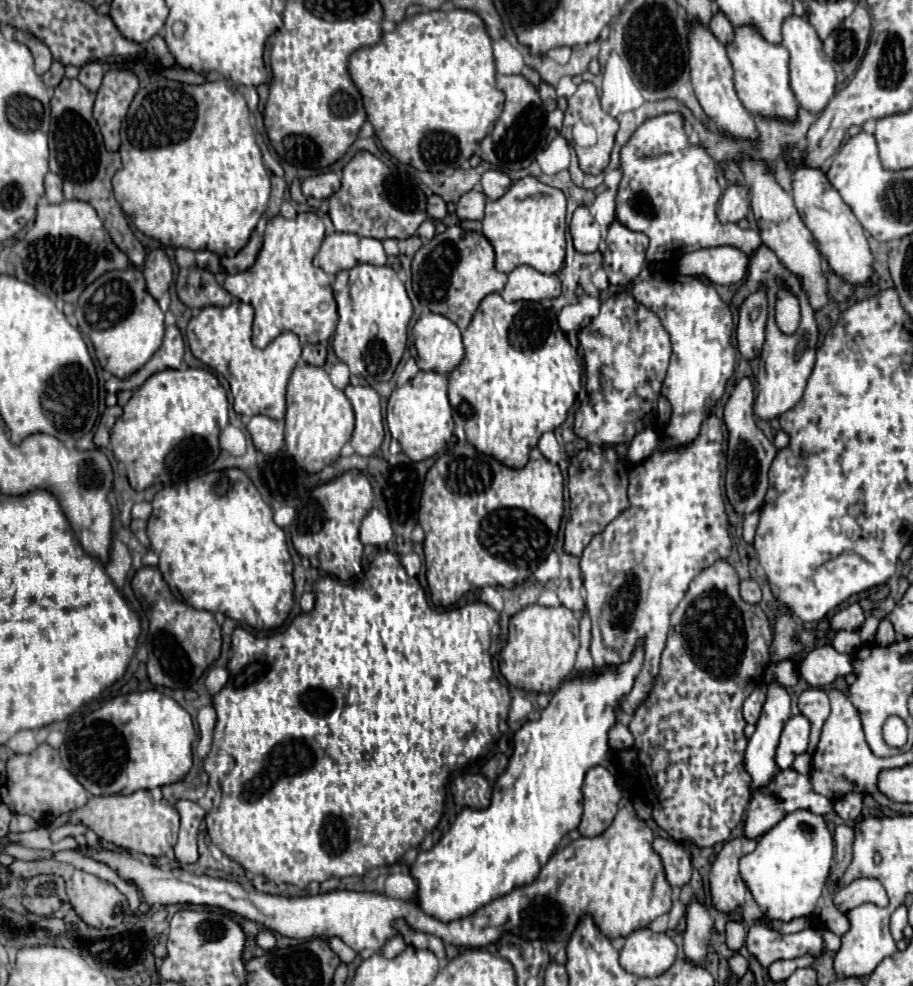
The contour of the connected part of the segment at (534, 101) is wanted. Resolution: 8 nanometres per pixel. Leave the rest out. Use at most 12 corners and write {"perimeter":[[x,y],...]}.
{"perimeter":[[496,76],[506,102],[480,158],[528,168],[546,144],[546,110],[522,76]]}

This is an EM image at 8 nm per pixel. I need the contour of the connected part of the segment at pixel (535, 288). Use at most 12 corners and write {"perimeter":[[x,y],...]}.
{"perimeter":[[532,266],[508,274],[506,302],[560,296],[560,278]]}

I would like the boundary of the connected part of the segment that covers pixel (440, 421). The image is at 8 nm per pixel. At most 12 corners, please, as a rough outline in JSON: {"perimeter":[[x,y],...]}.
{"perimeter":[[420,370],[388,398],[386,424],[412,462],[454,432],[448,378]]}

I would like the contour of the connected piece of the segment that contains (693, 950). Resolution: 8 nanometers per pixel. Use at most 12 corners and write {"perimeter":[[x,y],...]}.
{"perimeter":[[698,898],[688,904],[686,958],[702,962],[714,920]]}

